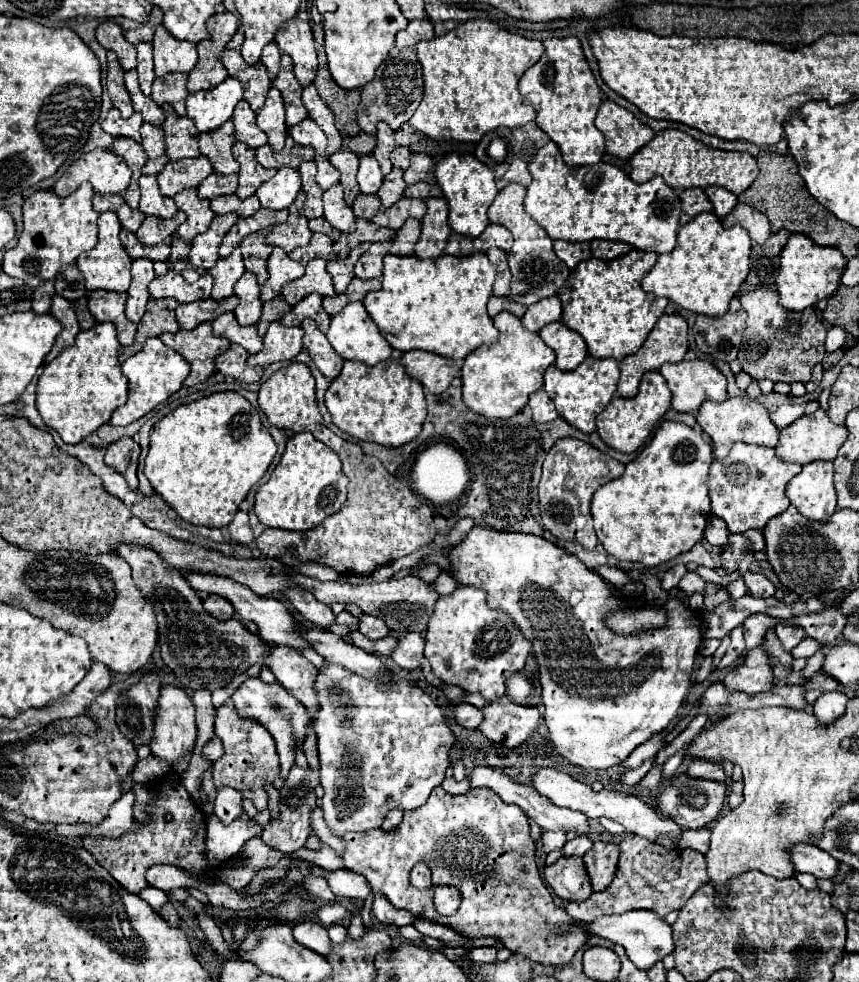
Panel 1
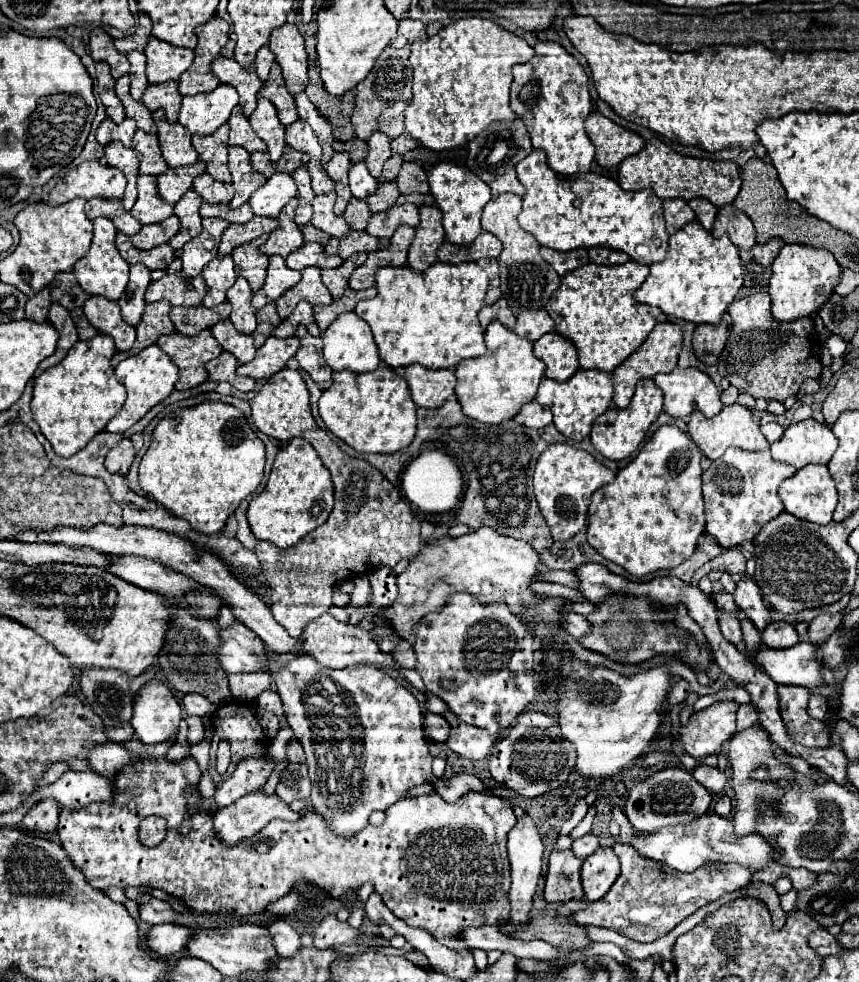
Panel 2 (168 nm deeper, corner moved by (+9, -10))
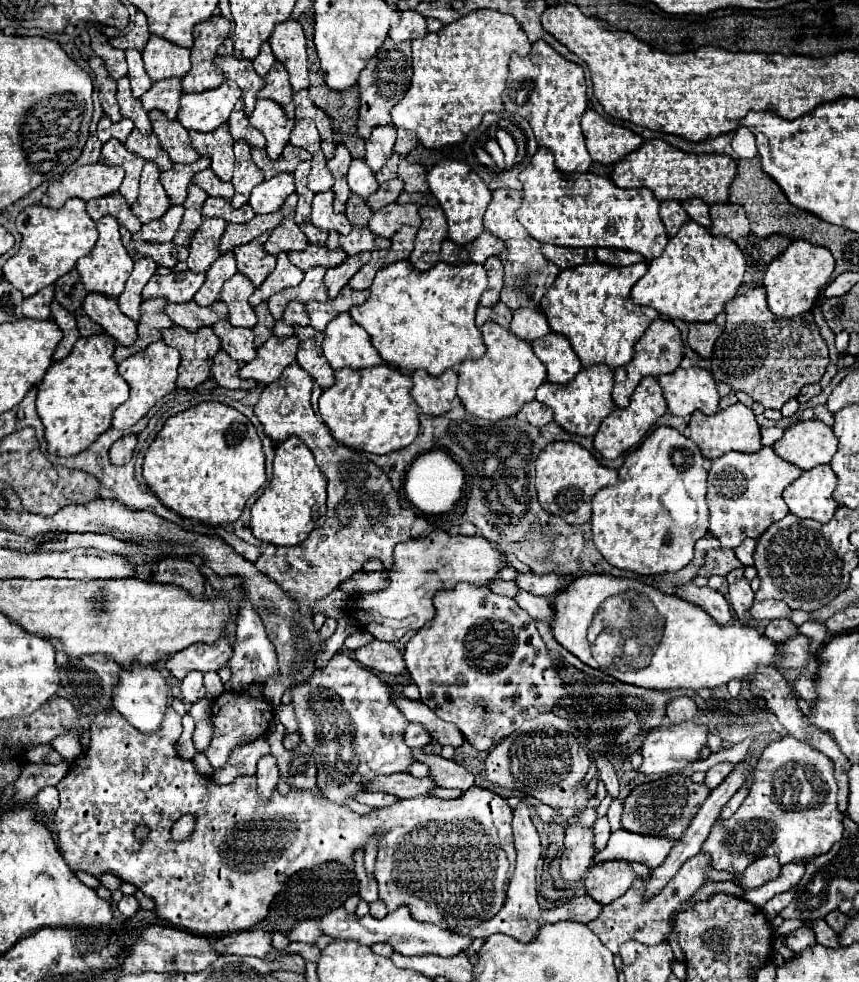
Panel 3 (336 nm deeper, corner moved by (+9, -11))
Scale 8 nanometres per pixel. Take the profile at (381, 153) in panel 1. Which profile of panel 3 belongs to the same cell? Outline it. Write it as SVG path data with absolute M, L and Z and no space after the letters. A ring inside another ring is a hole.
M377 126L371 136L365 140L365 162L373 172L379 172L383 162L393 154L395 144L395 126Z

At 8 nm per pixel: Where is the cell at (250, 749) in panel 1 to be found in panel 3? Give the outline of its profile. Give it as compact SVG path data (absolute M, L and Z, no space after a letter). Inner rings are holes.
M223 692L217 700L213 700L213 706L211 706L213 738L205 750L205 756L211 762L211 766L215 770L221 768L235 746L253 742L259 736L263 736L269 730L273 718L275 718L275 708L269 706L269 702L261 698L253 698L249 692Z

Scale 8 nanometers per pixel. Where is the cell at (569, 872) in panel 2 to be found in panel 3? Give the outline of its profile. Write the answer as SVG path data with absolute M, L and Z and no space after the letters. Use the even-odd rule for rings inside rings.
M573 822L565 828L565 852L561 856L561 876L567 882L579 882L595 856L593 828L581 828Z

